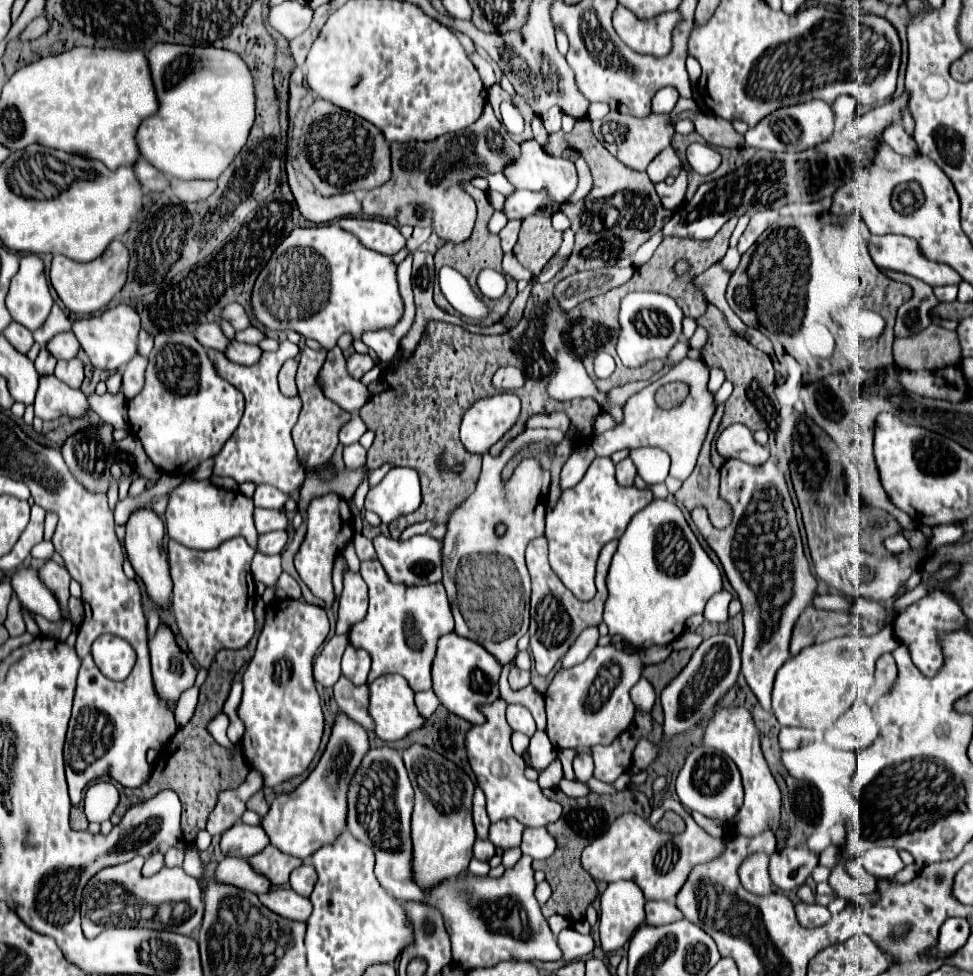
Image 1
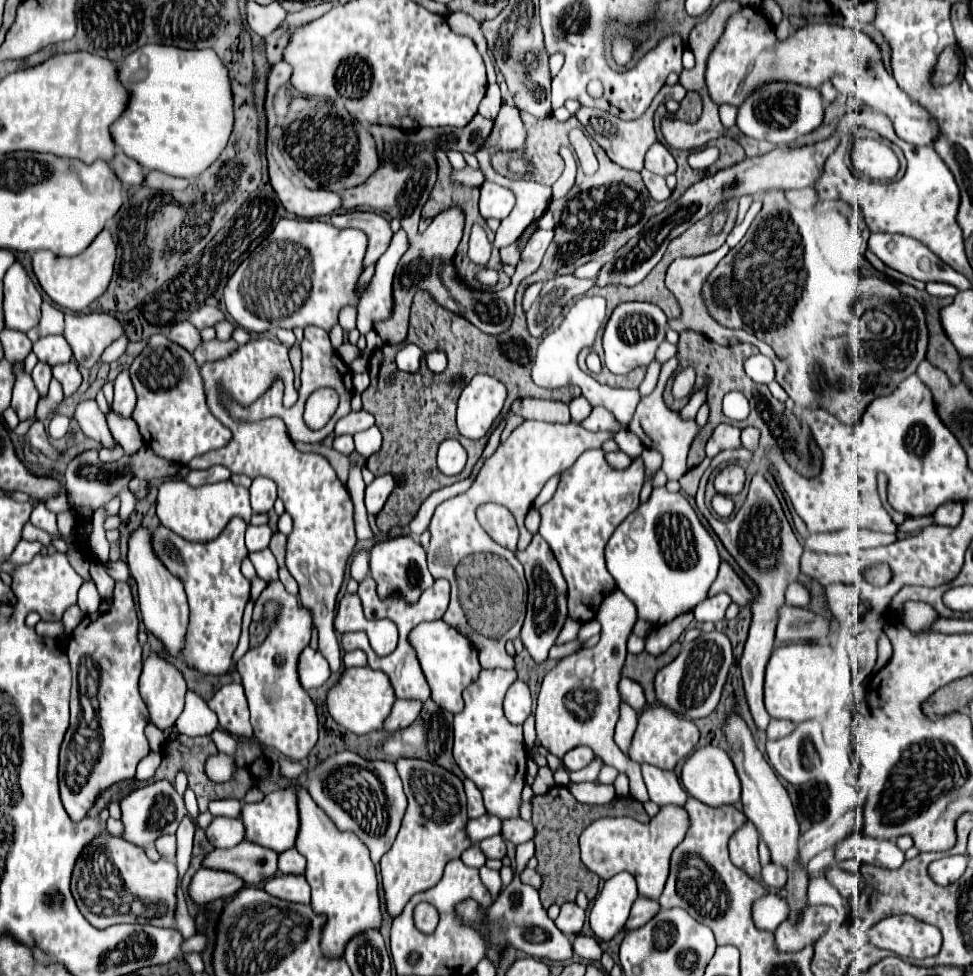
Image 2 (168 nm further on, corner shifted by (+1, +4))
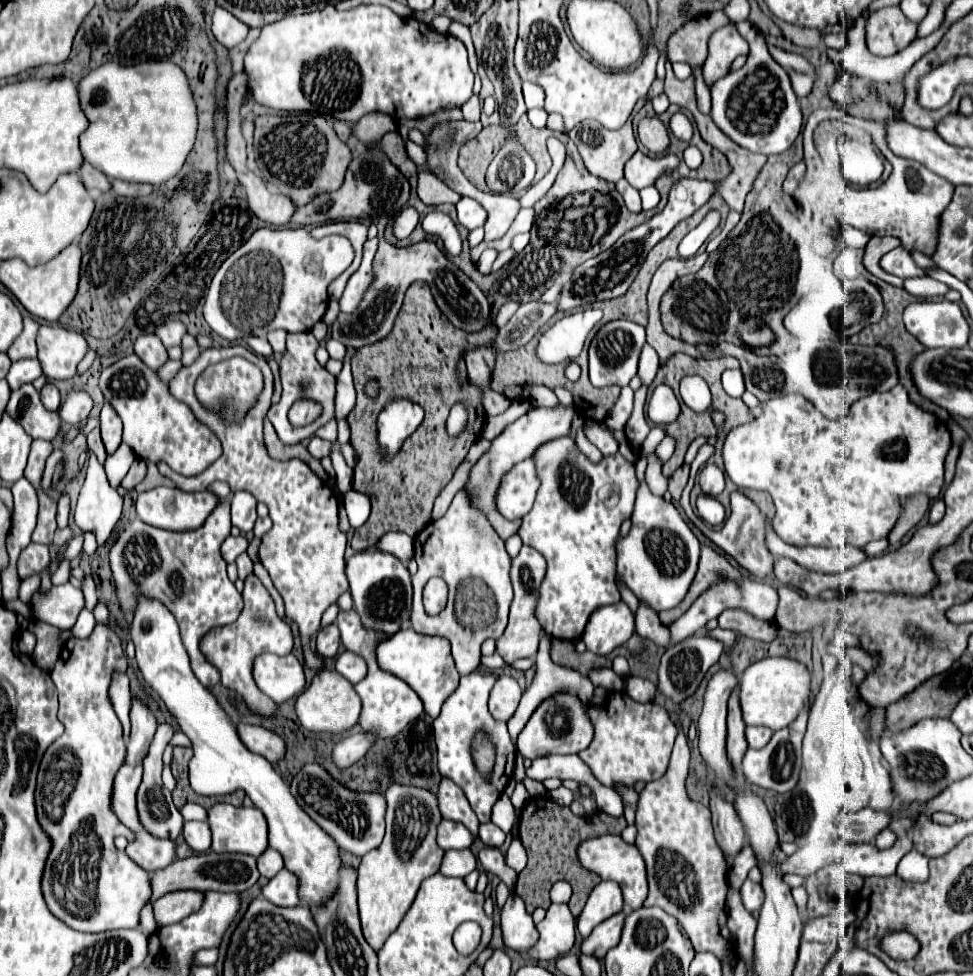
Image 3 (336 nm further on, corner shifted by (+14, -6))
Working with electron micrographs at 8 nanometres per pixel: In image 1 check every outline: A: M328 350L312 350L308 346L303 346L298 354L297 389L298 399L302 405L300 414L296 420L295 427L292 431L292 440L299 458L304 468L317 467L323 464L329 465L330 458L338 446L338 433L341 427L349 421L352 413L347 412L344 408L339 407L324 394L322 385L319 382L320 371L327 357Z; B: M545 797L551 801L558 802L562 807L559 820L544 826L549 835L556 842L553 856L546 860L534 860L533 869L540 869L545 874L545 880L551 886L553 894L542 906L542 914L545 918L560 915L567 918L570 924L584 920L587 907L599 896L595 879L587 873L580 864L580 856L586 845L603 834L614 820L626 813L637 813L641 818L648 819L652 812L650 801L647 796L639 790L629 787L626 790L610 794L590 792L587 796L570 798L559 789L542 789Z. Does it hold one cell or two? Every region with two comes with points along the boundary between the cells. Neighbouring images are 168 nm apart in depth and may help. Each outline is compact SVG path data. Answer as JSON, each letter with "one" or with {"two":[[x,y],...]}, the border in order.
{"A":"one","B":"one"}

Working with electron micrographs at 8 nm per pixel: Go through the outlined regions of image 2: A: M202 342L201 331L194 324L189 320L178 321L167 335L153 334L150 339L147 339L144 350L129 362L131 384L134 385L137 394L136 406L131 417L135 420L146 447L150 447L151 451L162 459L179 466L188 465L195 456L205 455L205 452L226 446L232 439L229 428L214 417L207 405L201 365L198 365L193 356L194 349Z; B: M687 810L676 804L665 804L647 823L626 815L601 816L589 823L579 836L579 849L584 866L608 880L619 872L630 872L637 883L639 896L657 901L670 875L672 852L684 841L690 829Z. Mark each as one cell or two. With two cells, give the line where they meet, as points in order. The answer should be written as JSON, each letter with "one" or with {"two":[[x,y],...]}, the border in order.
{"A":{"two":[[167,334],[174,342],[193,352]]},"B":"one"}

